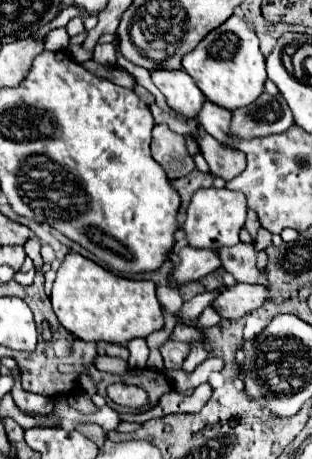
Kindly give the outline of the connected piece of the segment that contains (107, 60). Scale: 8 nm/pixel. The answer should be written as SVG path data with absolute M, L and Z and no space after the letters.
M97 44L93 50L93 60L103 66L115 66L115 46L113 44Z

